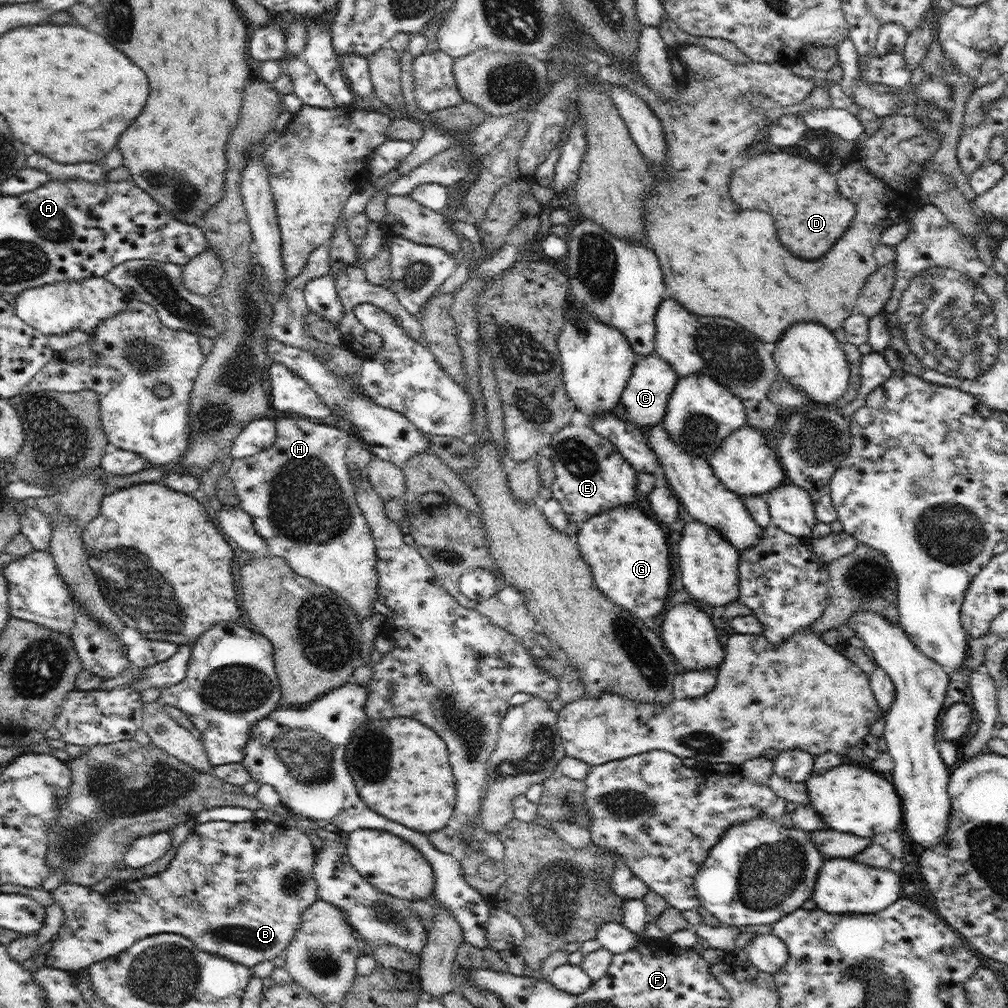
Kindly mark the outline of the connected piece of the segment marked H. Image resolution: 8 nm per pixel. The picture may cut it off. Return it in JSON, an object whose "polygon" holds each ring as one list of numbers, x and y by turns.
{"polygon":[[282,417,275,421,276,438,266,450,260,451,258,454,234,459,227,472,227,477,235,486,235,493,240,499,240,506,252,517,256,532,267,542,268,554,274,557,282,557,285,561,302,576,311,578,316,584,325,586,342,596,342,599,352,607,356,617,360,622,369,618,373,614,372,603,377,600,376,589,379,587,379,576,377,569,377,554,375,542,371,535,370,527,364,518,355,495,355,484,351,478,350,468,346,460,350,433,346,427,335,421,316,421,306,417]]}

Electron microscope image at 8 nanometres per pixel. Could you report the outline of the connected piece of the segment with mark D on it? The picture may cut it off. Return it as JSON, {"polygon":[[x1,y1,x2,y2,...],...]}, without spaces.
{"polygon":[[783,152,776,154,760,154,756,158,750,158,748,162,740,167,732,170,732,178,730,178,730,196,734,198,734,202,742,208,742,210,754,210,754,202,764,202,766,208,760,206,760,210,766,210,774,222,776,222,776,230,780,236,780,242,794,254,800,258,820,258,824,256,832,244,844,234,844,230,850,226,852,218,854,218,854,206,848,198,844,198,836,186,836,178,820,164,806,160,802,156,792,156]]}

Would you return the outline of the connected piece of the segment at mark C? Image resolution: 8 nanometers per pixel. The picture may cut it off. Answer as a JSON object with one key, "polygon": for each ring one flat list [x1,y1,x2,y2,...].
{"polygon":[[656,351,648,356,638,356,624,393,621,395,621,403,625,406,622,414,643,432,663,422,668,400,678,379,676,371,663,358,660,358]]}

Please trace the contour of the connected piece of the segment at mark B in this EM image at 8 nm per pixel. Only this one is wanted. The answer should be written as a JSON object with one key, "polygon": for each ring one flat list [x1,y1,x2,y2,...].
{"polygon":[[256,818,246,822,210,821,196,824,187,835,186,840,177,848,174,858,164,872,158,872,158,874,149,878,142,878,142,880,119,882,112,891,105,894,97,893,90,887,68,882,63,882,52,891,55,902,62,906,66,918,57,934,52,938,54,943,52,949,45,956,45,966,71,972,88,969,91,964,124,952,140,939,160,933,181,934,189,938,200,950,229,958,234,962,247,966,249,969,259,962,273,961,277,956,287,954,287,948,296,936,296,931,301,927,302,913,319,898,317,884,312,878,316,855,317,852,312,845,312,841,310,841,310,837,304,831,302,832,294,827,277,825,270,821,264,822]]}

